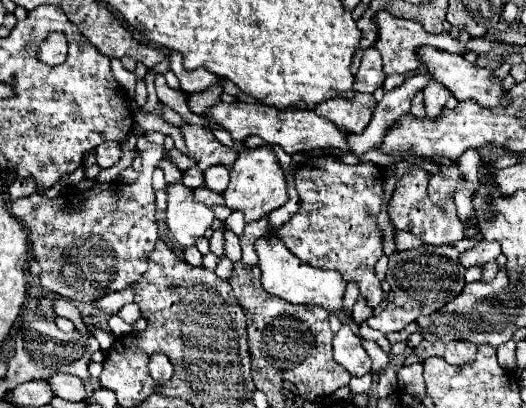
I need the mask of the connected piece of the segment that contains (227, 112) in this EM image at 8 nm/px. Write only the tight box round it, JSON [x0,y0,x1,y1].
[203,102,349,154]

